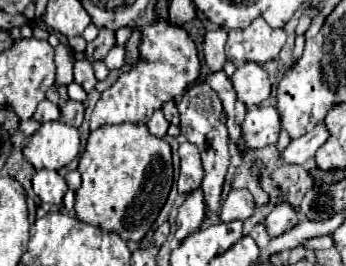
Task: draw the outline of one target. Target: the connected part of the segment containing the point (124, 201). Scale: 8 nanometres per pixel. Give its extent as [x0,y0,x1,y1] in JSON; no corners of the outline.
[76,124,174,242]

